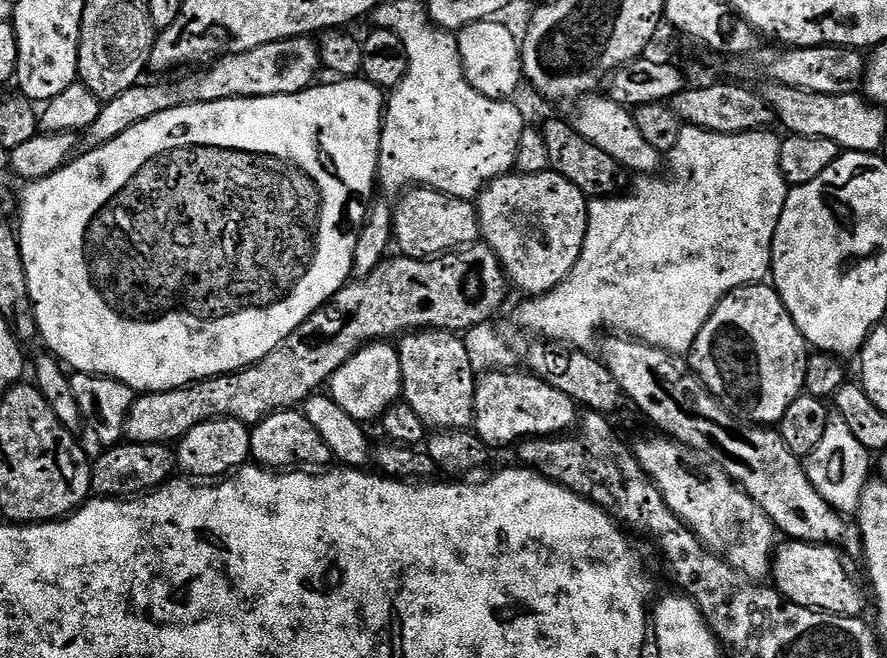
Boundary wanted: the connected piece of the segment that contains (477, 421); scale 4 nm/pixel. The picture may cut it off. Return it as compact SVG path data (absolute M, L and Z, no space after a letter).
M488 370L477 379L472 424L485 444L515 445L525 438L551 438L577 427L575 400L527 371L516 371Z

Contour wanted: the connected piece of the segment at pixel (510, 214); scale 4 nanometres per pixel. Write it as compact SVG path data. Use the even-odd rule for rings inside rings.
M554 171L539 172L538 174L509 174L499 176L491 184L484 185L484 191L478 197L476 214L480 219L480 234L483 243L492 249L492 253L500 260L505 277L511 287L520 292L528 292L529 297L535 298L554 290L574 270L578 258L582 254L582 246L588 229L589 197L574 186L566 178Z

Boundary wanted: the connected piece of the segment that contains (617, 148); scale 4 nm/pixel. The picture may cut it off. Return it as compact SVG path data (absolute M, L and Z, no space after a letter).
M589 94L576 106L574 127L579 136L586 138L586 142L598 146L598 150L603 150L605 154L610 154L610 158L614 158L614 162L618 162L621 169L628 171L629 168L632 172L640 172L636 174L659 173L656 171L660 168L662 153L654 150L654 146L650 146L650 142L642 138L635 115L625 105L609 100L604 94Z

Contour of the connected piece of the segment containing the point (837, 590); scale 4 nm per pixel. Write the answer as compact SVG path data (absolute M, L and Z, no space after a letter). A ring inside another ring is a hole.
M789 539L781 543L774 553L771 579L785 600L803 608L815 608L835 616L863 617L864 592L848 573L849 561L839 547L831 544L808 544L804 540ZM788 543L788 544L784 544Z

